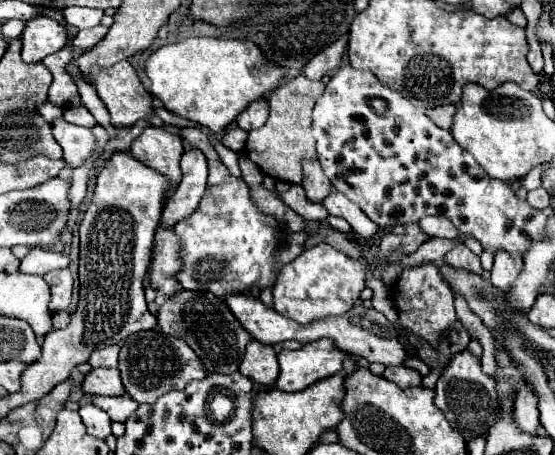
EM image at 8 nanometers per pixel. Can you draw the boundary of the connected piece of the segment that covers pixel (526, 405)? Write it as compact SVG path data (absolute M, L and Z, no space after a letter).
M529 384L519 388L515 398L515 418L523 432L537 434L539 428L539 410L537 410L537 396Z

